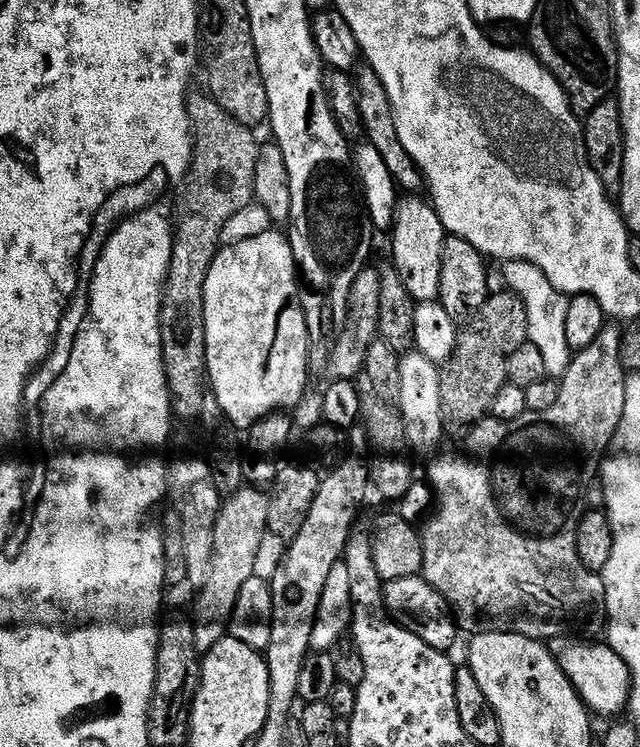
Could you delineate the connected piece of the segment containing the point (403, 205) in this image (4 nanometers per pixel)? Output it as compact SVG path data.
M404 198L397 201L392 217L392 262L400 269L400 276L404 280L406 290L417 302L432 302L439 297L441 284L441 258L444 256L444 241L448 234L444 230L439 214L429 201L420 198Z

